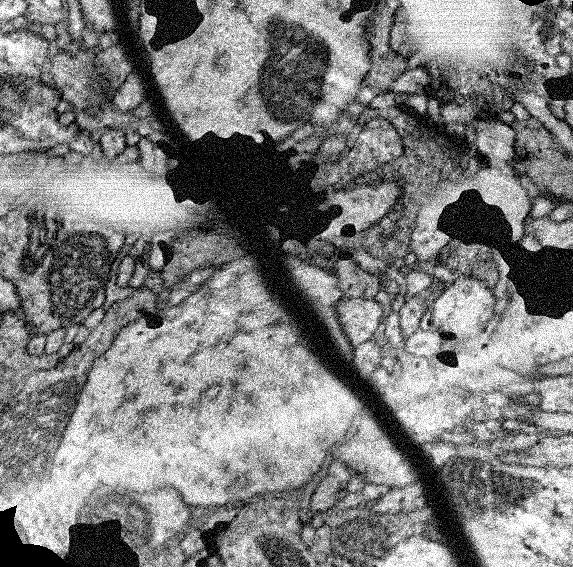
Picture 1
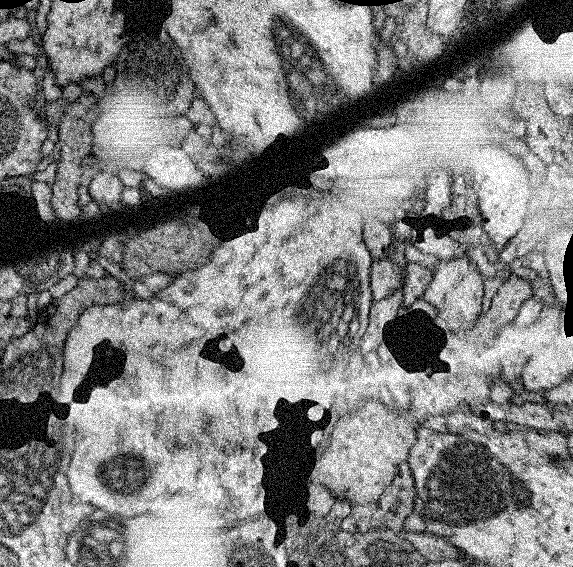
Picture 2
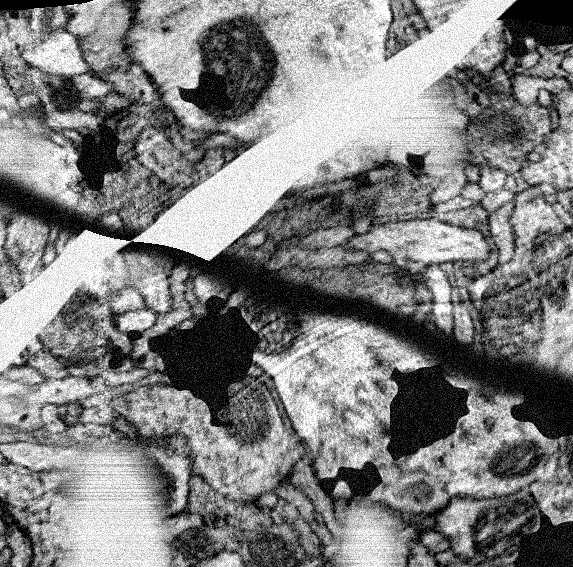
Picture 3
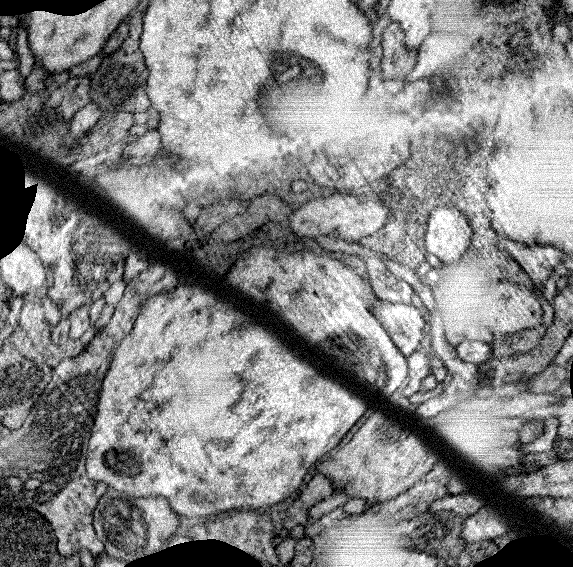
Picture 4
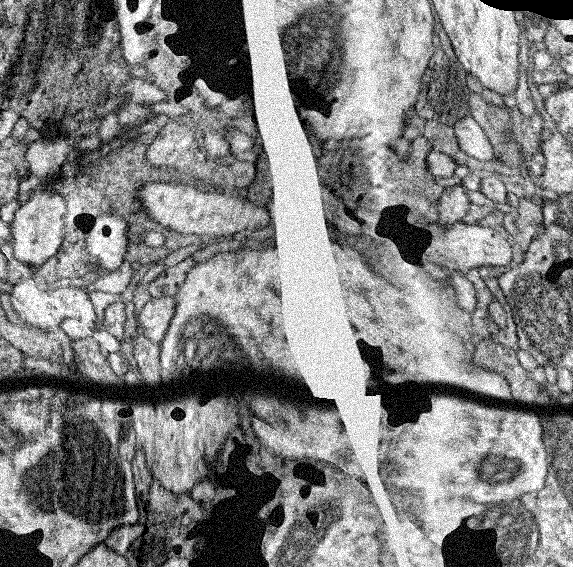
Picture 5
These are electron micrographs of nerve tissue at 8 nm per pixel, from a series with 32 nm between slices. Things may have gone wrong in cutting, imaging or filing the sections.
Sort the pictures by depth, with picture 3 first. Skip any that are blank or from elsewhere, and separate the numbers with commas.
3, 4, 1, 5, 2

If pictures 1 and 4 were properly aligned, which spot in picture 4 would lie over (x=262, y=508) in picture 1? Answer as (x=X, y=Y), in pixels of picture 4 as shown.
(x=236, y=522)

